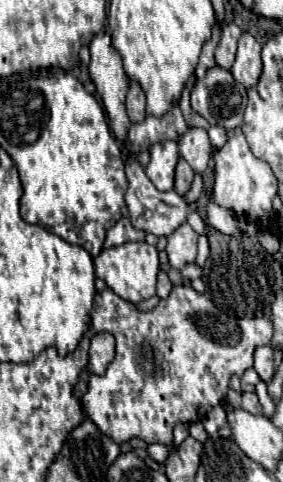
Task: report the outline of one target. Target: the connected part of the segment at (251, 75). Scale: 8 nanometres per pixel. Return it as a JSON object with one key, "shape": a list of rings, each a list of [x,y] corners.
{"shape":[[[249,32],[241,34],[241,38],[239,38],[239,50],[237,50],[237,58],[231,66],[231,72],[237,82],[245,84],[245,88],[251,88],[259,82],[259,76],[263,72],[261,44]]]}

